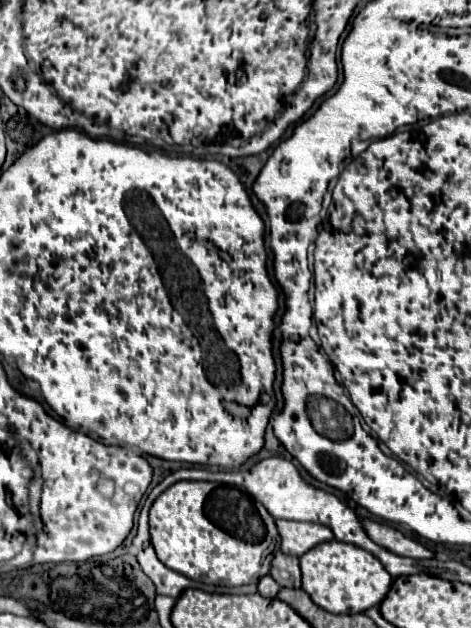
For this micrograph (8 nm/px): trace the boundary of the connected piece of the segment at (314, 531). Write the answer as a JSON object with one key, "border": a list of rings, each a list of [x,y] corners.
{"border":[[[276,520],[278,532],[282,536],[280,550],[290,556],[302,556],[314,546],[322,542],[334,540],[334,534],[330,528],[324,528],[320,524],[302,524],[302,522],[292,522],[292,520]]]}

